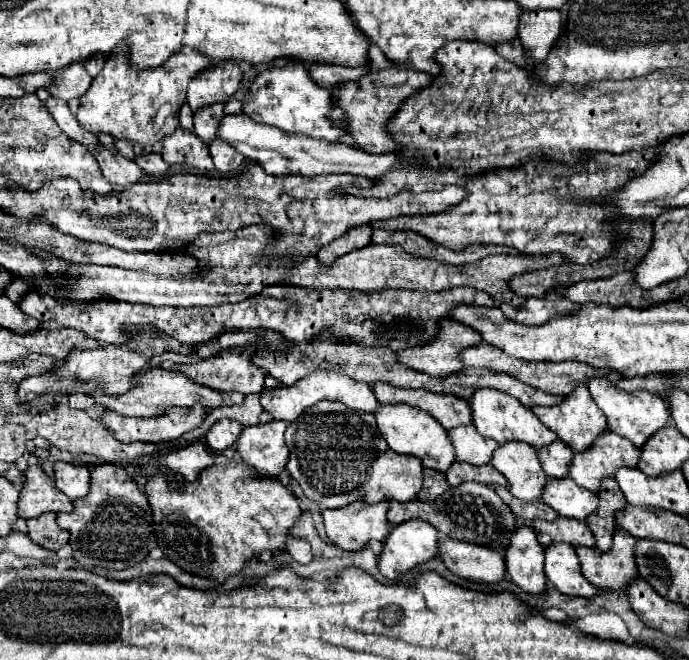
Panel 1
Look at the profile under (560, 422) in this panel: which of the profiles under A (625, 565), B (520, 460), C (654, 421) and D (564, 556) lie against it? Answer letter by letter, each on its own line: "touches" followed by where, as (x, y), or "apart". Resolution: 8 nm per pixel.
A: apart
B: apart
C: touches (597, 405)
D: apart

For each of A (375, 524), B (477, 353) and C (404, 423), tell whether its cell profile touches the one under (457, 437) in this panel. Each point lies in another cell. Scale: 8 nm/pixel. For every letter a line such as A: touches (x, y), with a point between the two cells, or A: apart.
A: apart
B: apart
C: touches (451, 444)

